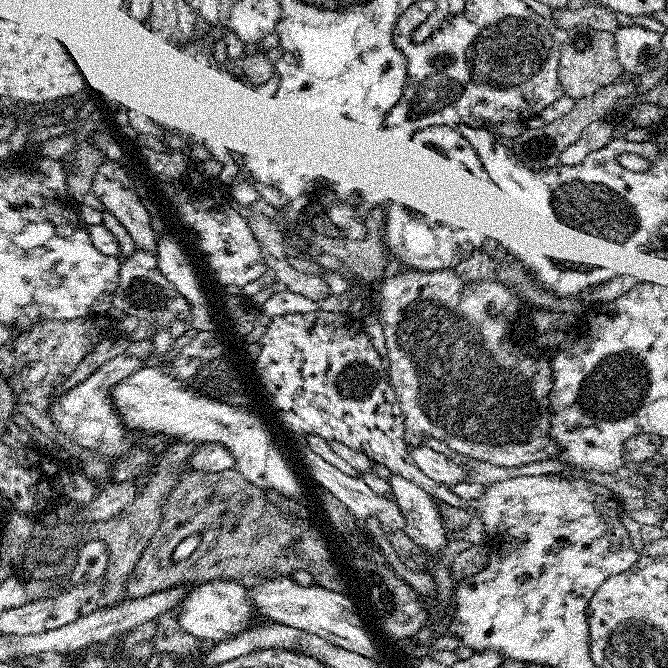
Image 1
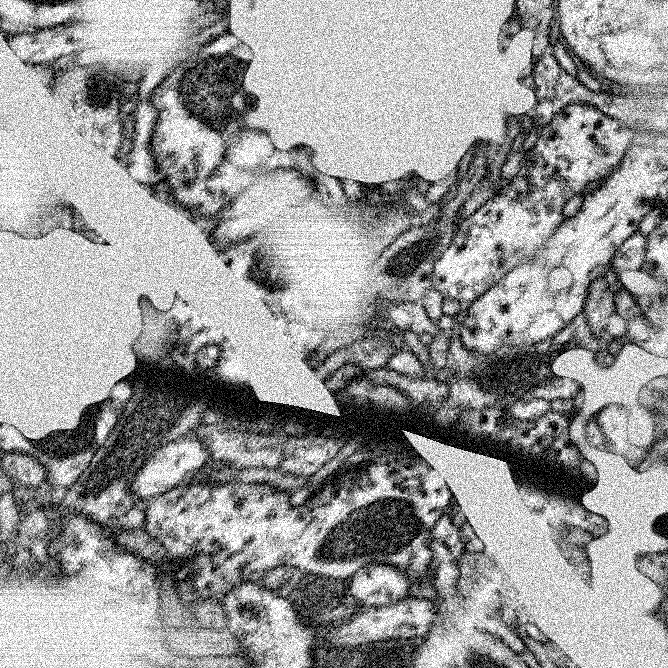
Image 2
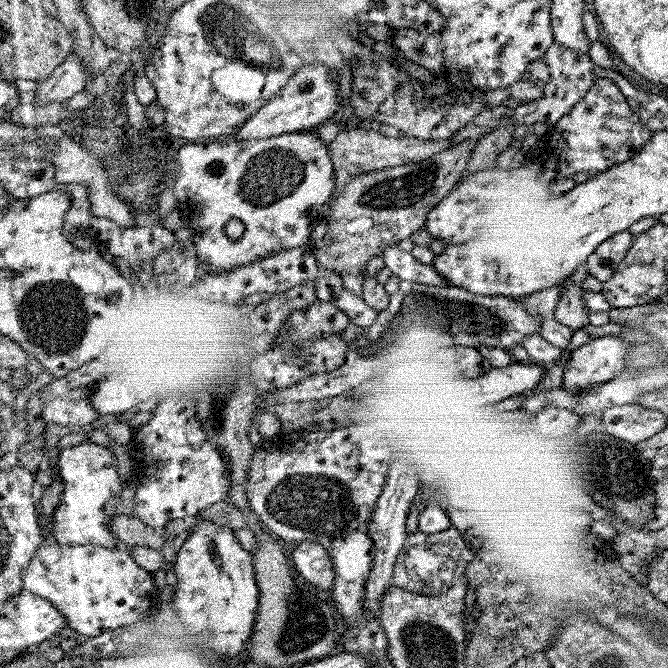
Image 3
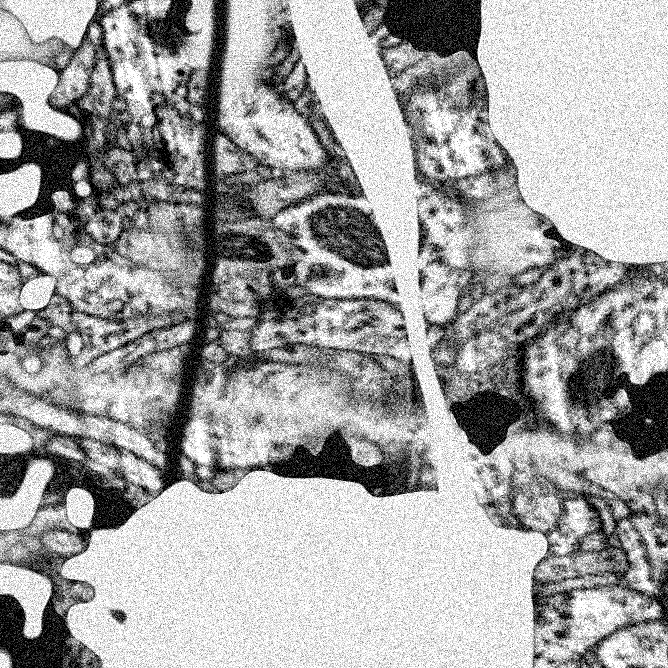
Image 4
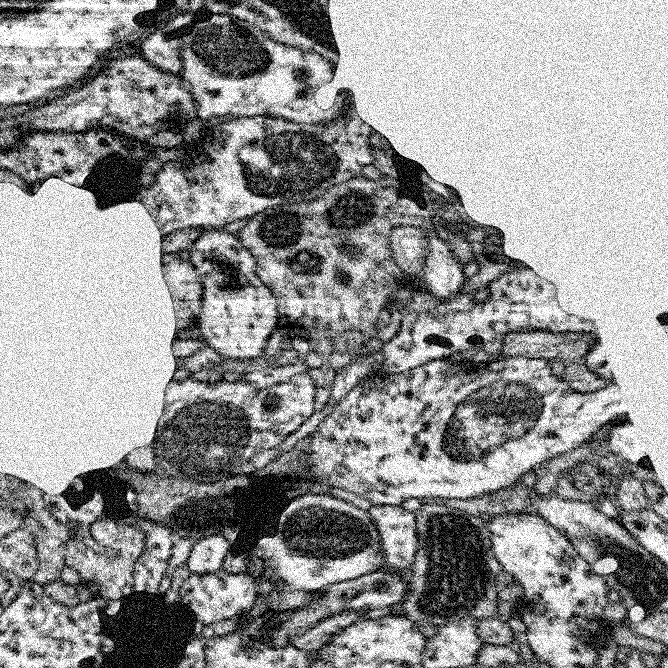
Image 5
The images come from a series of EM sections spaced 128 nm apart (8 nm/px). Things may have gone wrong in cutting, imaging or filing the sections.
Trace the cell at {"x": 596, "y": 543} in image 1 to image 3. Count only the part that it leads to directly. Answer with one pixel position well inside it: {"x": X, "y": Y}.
{"x": 88, "y": 504}

